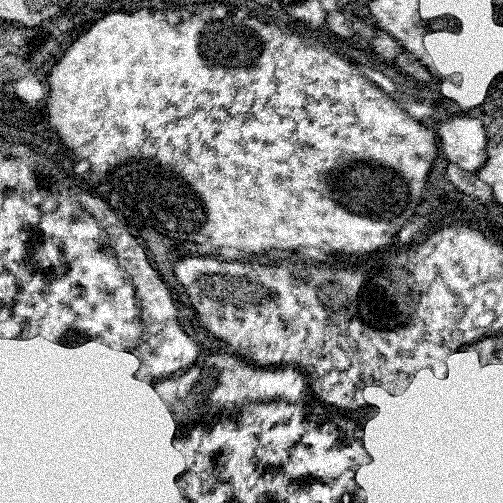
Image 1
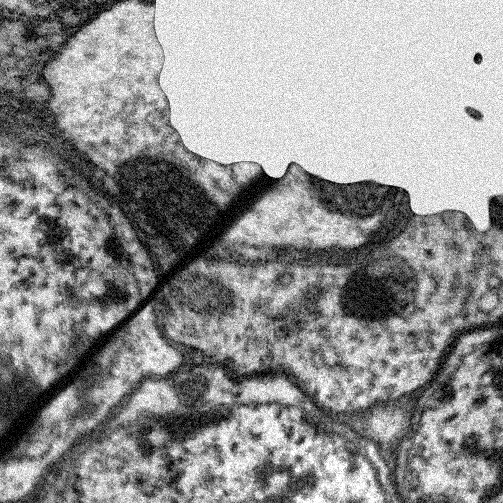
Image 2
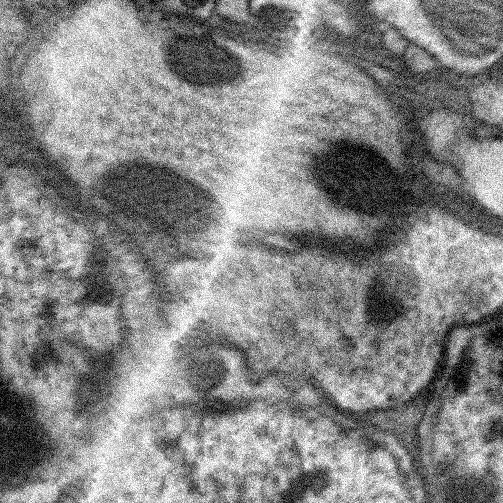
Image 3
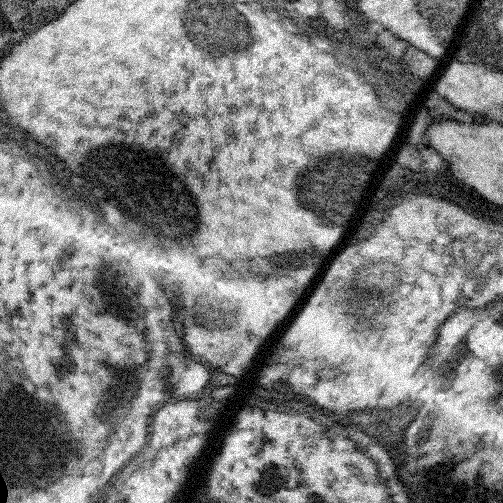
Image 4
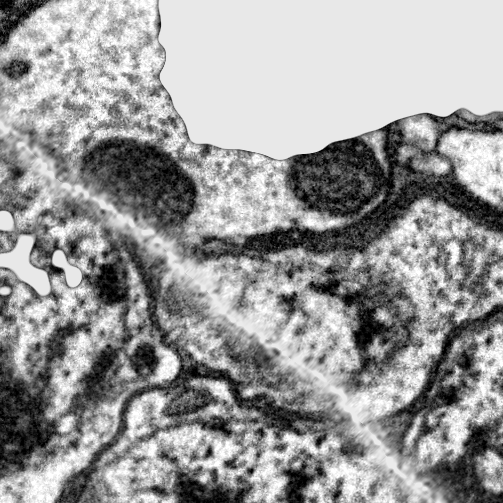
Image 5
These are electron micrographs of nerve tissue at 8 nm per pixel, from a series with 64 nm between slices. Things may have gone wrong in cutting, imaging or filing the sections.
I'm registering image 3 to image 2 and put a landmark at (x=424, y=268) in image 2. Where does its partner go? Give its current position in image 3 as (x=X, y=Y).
(x=427, y=276)

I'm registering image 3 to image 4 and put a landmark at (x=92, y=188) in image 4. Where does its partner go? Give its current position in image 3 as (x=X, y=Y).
(x=101, y=207)

